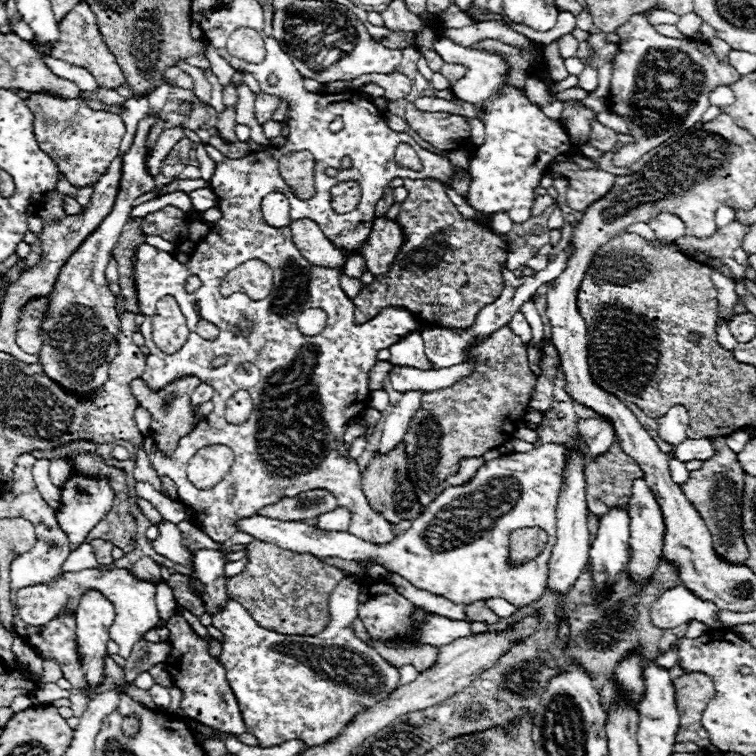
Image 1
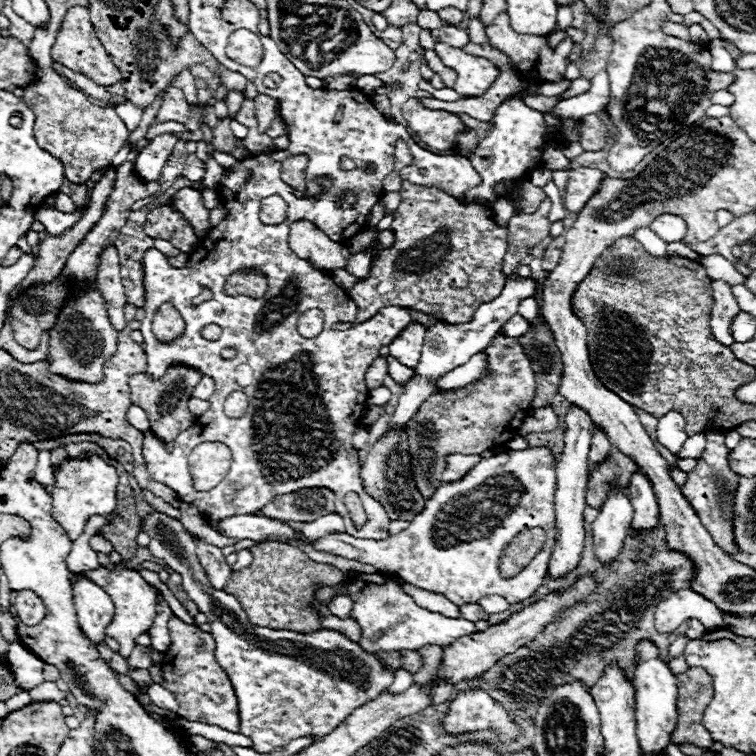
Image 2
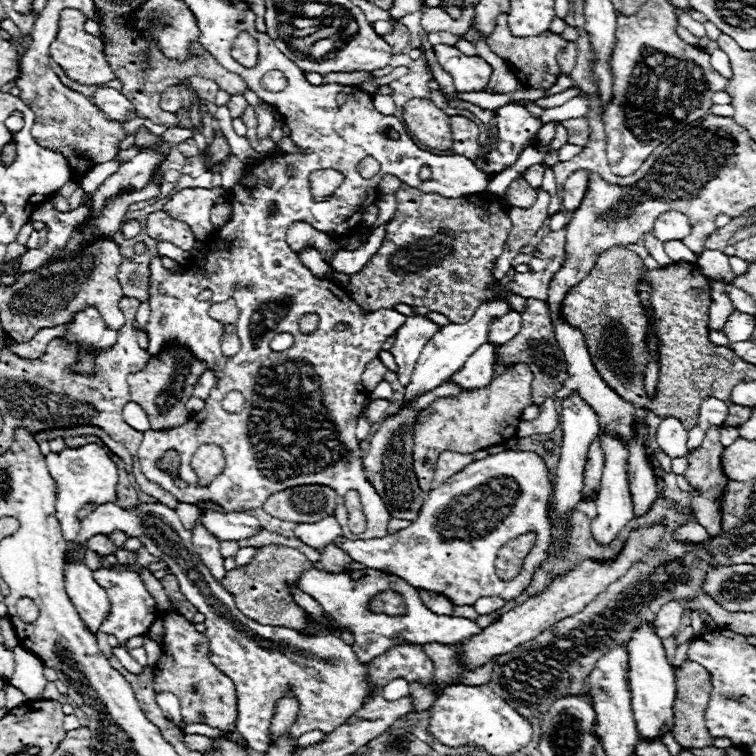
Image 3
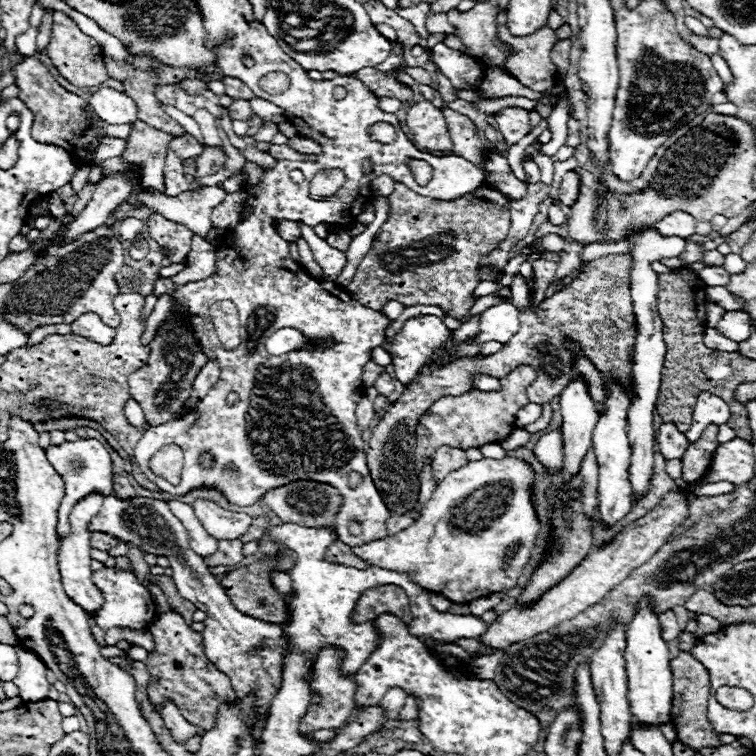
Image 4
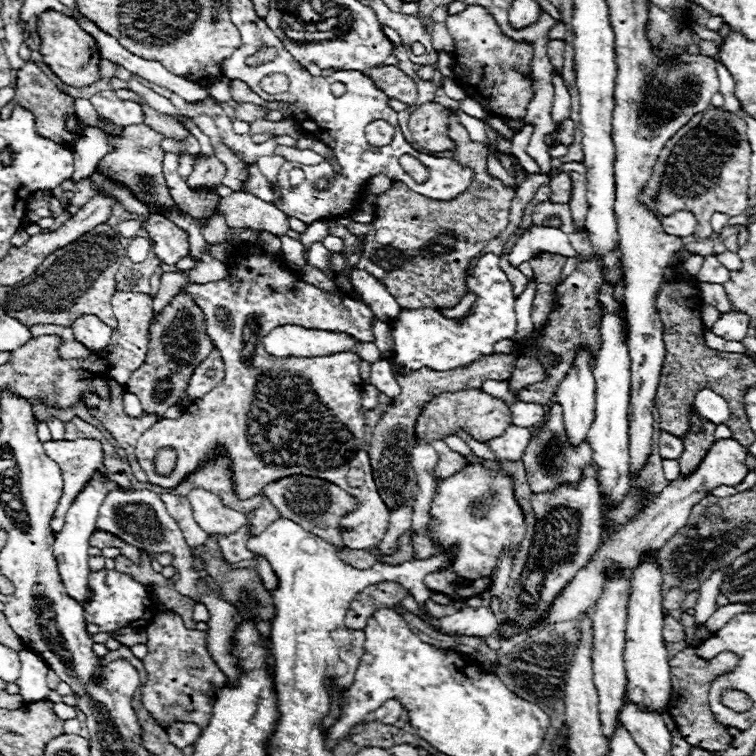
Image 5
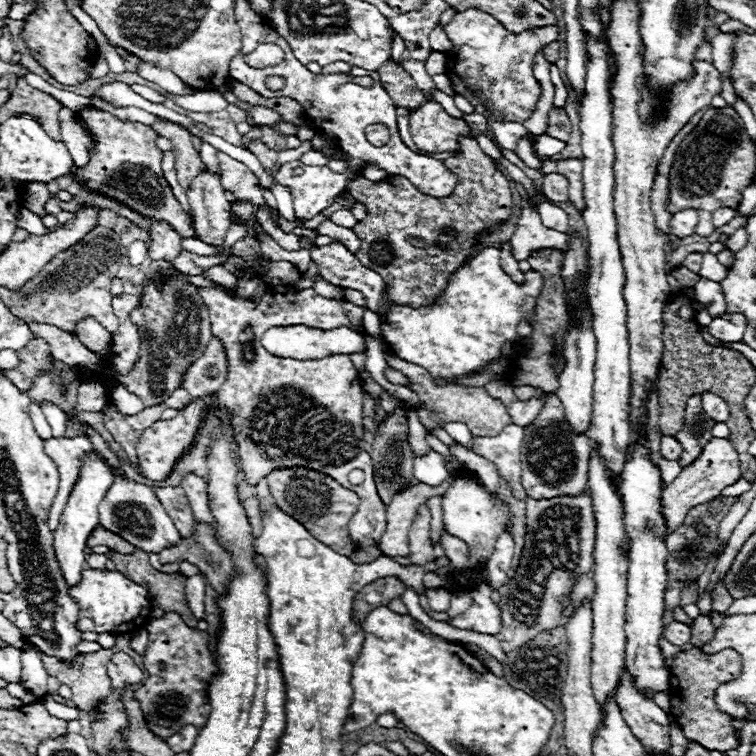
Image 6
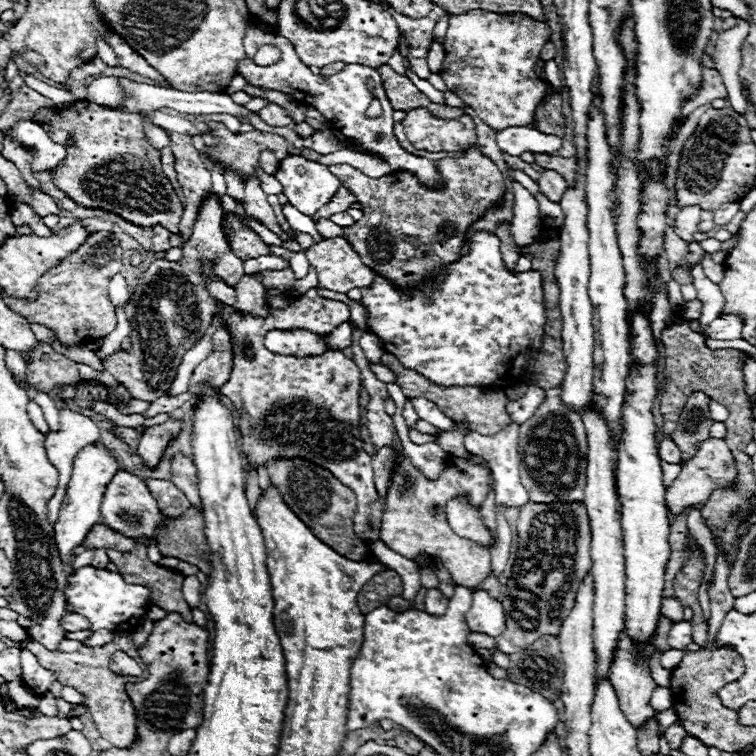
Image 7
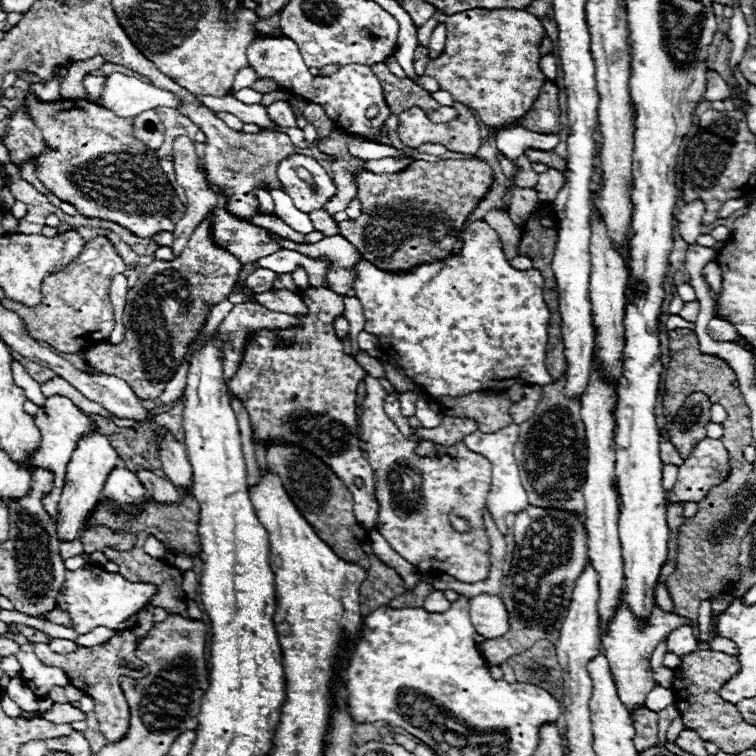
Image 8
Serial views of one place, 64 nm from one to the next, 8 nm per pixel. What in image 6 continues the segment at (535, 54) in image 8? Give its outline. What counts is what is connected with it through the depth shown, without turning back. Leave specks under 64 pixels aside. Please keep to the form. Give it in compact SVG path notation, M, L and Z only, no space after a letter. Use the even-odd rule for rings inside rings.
M478 8L458 12L448 24L446 34L452 40L452 50L446 54L446 74L456 90L466 96L476 112L500 122L524 122L530 118L534 104L540 96L538 80L532 74L532 64L538 48L558 40L558 26L522 32L518 36L504 30L492 14Z

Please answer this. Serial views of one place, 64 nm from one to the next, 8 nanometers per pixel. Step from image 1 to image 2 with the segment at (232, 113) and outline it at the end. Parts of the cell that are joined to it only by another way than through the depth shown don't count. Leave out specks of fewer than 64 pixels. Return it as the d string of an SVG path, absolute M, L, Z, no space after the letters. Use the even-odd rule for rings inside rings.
M232 116L220 120L218 126L214 128L214 150L220 150L220 152L232 152L234 150L236 138L232 134L230 122L232 122Z

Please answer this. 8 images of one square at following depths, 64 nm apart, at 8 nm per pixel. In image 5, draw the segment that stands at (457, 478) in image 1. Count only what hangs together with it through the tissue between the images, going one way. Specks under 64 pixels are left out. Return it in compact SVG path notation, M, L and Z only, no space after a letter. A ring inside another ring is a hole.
M434 442L434 450L436 450L436 454L438 455L436 467L438 478L448 478L450 474L454 474L454 472L458 472L458 470L462 470L466 466L464 456L458 454L458 452L454 452L454 450L450 450L444 442Z

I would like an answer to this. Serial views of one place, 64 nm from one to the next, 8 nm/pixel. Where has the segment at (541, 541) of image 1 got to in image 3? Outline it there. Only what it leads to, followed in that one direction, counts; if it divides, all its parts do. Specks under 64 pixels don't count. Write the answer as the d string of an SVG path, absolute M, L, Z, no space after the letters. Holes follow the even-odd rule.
M522 534L514 540L510 540L498 554L498 562L496 562L496 570L498 576L502 580L510 580L514 578L520 570L522 570L522 562L526 558L526 554L534 548L534 534Z

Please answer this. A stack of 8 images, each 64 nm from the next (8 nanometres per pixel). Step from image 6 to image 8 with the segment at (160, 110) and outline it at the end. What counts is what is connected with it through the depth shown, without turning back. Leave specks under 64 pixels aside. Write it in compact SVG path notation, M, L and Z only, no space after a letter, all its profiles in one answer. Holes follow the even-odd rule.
M88 74L84 78L84 86L86 86L88 98L100 98L102 90L104 90L104 82L106 82L106 78L102 78L102 76L90 76Z

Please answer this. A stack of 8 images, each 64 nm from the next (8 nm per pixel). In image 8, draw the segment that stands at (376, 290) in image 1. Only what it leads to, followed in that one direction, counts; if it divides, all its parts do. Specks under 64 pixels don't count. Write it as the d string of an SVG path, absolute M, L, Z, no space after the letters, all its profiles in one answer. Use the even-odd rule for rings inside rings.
M480 158L468 160L438 160L438 162L422 162L418 160L410 168L396 174L370 174L358 172L358 200L362 202L362 214L356 220L340 222L340 234L356 246L362 258L366 258L372 266L390 272L412 270L414 266L444 260L454 254L454 246L460 240L466 218L478 206L478 202L486 196L494 182L494 172L490 164Z

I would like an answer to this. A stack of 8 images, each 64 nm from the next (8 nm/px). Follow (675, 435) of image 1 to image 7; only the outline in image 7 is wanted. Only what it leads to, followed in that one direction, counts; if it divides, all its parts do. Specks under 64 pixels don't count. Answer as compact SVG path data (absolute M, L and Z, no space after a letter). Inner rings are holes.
M664 438L658 446L658 454L662 460L670 462L670 464L680 464L680 448L674 444L672 438Z

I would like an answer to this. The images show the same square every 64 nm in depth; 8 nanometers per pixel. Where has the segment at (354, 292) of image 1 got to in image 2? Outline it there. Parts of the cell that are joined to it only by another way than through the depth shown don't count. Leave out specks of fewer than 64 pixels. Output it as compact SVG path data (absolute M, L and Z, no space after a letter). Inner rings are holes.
M341 268L332 270L331 276L334 282L346 292L352 289L352 287L358 282L358 278Z

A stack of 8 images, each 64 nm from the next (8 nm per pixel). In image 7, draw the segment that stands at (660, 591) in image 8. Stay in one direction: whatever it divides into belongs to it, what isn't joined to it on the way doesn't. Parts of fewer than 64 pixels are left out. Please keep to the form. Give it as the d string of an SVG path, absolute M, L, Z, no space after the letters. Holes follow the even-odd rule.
M663 597L661 614L673 622L680 622L683 620L683 607L680 605L677 599Z

